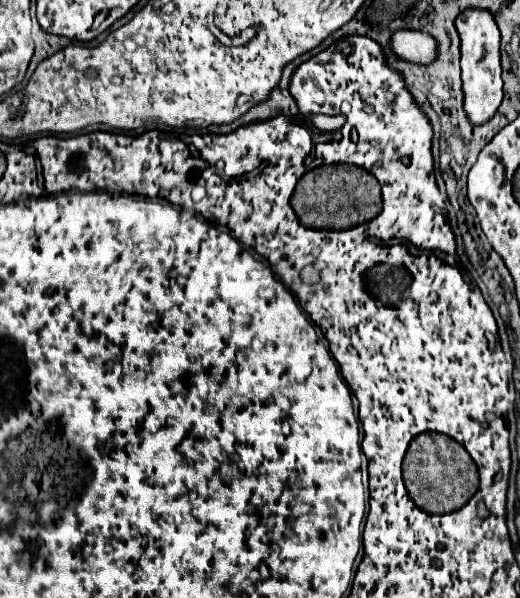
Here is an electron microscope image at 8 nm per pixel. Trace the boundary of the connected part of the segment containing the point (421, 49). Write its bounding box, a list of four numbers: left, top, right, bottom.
[390,30,438,64]

